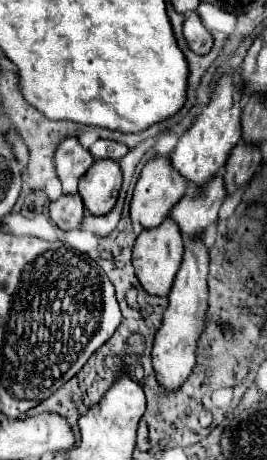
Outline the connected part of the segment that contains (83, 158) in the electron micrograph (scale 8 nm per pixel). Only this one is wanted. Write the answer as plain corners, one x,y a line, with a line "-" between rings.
65,137
59,143
55,153
55,167
63,183
63,193
77,193
77,181
93,161
95,159
91,157
89,149
85,149
77,137

